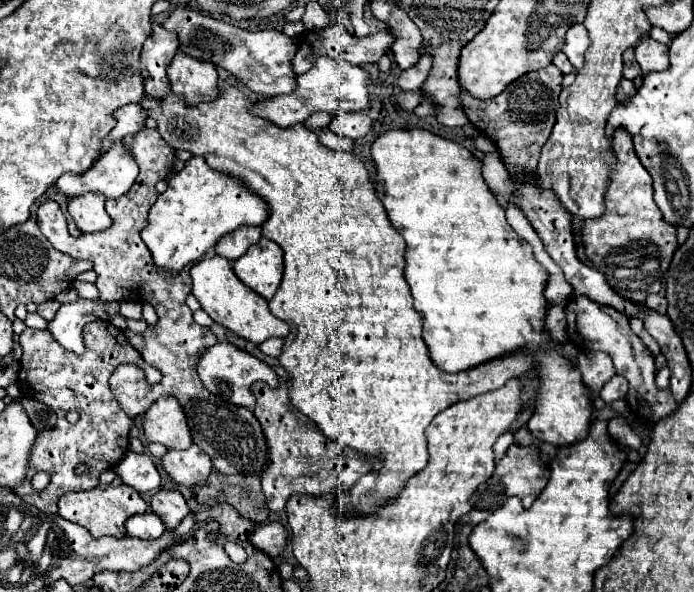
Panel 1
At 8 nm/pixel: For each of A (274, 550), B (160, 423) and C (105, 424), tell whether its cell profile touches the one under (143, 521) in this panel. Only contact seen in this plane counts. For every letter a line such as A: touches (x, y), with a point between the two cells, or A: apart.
A: apart
B: apart
C: apart

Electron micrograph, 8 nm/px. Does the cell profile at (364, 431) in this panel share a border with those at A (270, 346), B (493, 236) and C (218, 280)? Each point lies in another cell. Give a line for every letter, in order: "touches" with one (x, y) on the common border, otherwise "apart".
A: touches (281, 348)
B: touches (418, 312)
C: touches (279, 318)

